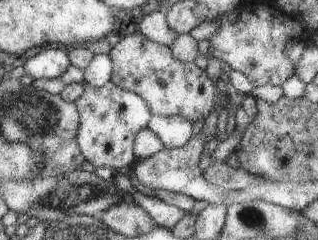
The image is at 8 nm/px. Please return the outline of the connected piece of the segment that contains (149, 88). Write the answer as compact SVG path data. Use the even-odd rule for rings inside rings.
M136 32L121 39L108 54L113 67L112 83L143 97L153 114L180 114L194 122L206 119L213 111L218 113L222 106L228 111L228 117L232 110L236 110L229 95L221 95L205 69L194 62L181 62L172 53L171 46L152 41Z

